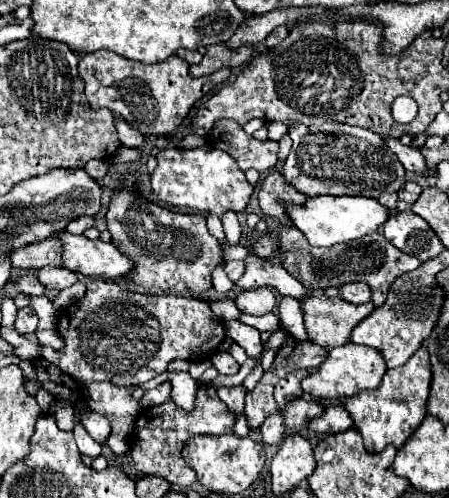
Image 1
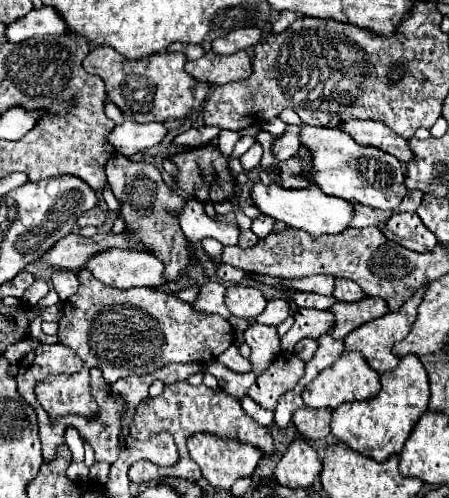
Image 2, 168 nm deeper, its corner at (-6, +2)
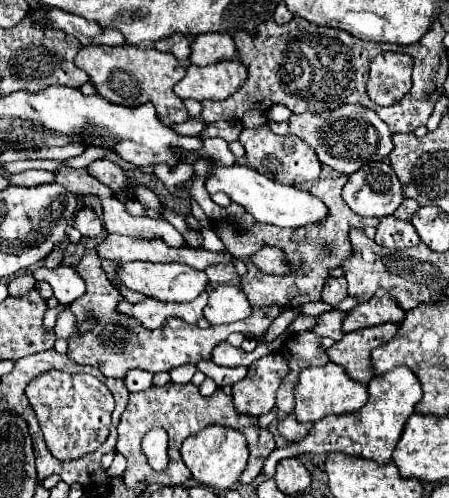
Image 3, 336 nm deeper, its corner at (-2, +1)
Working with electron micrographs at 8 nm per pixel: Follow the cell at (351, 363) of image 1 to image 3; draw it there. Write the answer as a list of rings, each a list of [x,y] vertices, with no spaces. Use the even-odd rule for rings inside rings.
[[[327,362],[325,366],[319,366],[319,368],[301,370],[299,380],[295,384],[295,410],[293,410],[293,414],[295,414],[295,418],[299,418],[299,422],[317,422],[317,420],[331,416],[331,414],[339,416],[339,414],[359,412],[365,406],[367,398],[369,398],[367,384],[351,382],[341,366]]]

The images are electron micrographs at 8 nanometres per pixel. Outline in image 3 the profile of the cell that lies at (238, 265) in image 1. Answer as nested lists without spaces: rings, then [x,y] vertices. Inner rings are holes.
[[[213,264],[207,266],[205,274],[209,276],[211,284],[227,284],[227,282],[237,282],[239,274],[233,264]]]

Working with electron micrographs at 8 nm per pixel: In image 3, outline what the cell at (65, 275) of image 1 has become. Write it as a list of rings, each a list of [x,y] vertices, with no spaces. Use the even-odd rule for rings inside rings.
[[[39,266],[33,272],[33,276],[35,276],[35,280],[47,280],[53,286],[55,298],[61,304],[71,304],[79,296],[85,294],[85,282],[77,274],[77,270],[73,270],[71,266],[59,266],[55,270],[49,270],[45,266]]]

